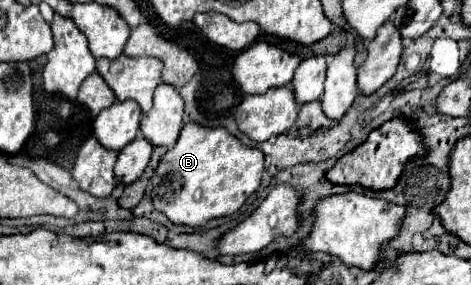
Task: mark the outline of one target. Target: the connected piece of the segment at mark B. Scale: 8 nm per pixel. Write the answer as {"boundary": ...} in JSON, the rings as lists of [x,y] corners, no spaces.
{"boundary":[[[186,123],[172,149],[160,159],[152,181],[152,203],[172,223],[200,227],[210,219],[230,215],[258,189],[264,153],[242,145],[224,127]]]}

